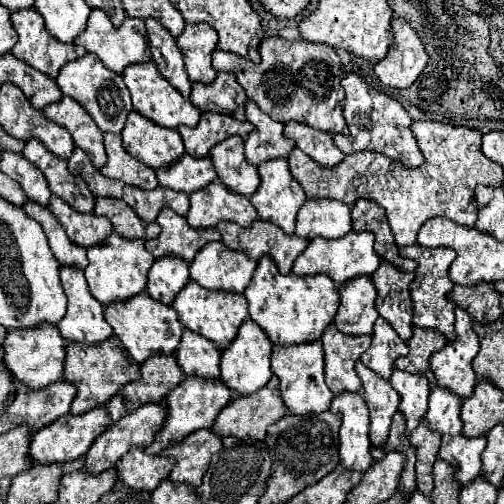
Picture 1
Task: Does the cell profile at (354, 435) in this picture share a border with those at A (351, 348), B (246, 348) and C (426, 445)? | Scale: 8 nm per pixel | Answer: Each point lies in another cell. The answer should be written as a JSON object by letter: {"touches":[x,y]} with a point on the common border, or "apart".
{"A":{"touches":[348,391]},"B":"apart","C":"apart"}

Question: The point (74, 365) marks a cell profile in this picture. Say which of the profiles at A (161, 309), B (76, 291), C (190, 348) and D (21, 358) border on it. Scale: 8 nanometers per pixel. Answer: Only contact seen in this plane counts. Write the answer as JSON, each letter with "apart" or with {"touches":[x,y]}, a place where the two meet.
{"A":{"touches":[126,350]},"B":{"touches":[88,343]},"C":"apart","D":{"touches":[63,360]}}

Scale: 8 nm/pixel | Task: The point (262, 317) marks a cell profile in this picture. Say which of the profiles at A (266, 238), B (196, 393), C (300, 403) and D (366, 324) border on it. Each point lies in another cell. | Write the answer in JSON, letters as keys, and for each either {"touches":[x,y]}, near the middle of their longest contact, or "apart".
{"A":{"touches":[275,264]},"B":"apart","C":{"touches":[296,344]},"D":{"touches":[339,304]}}

